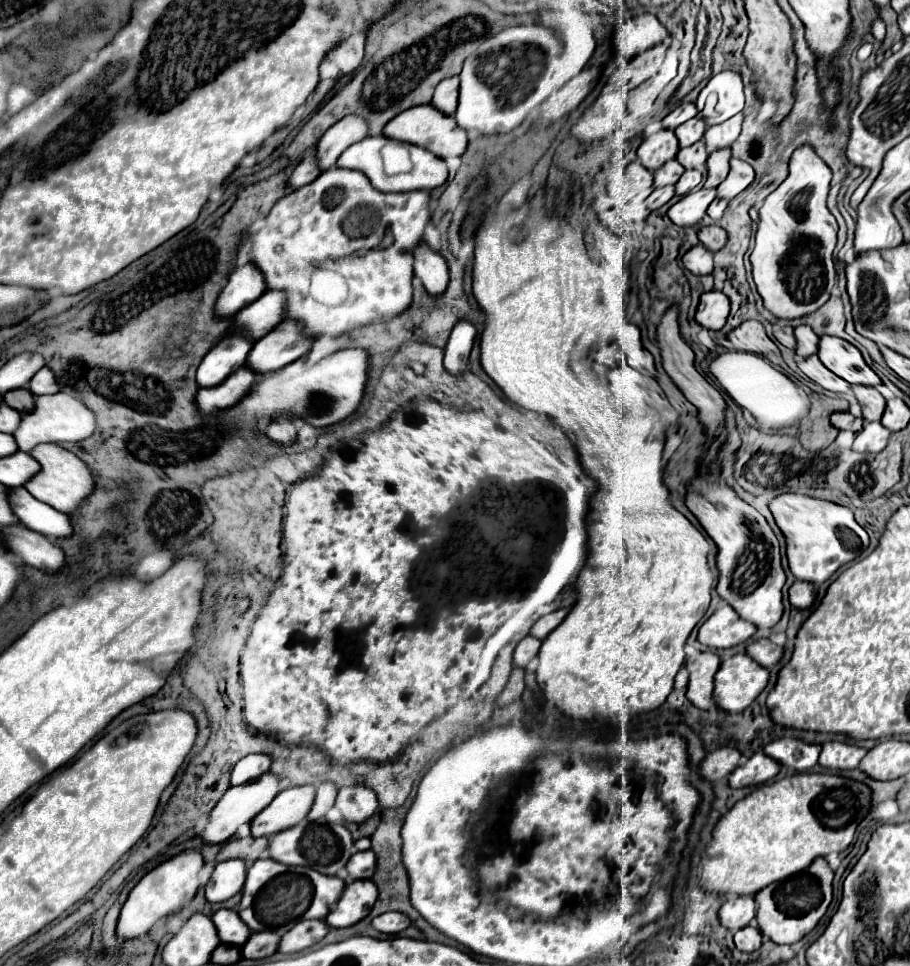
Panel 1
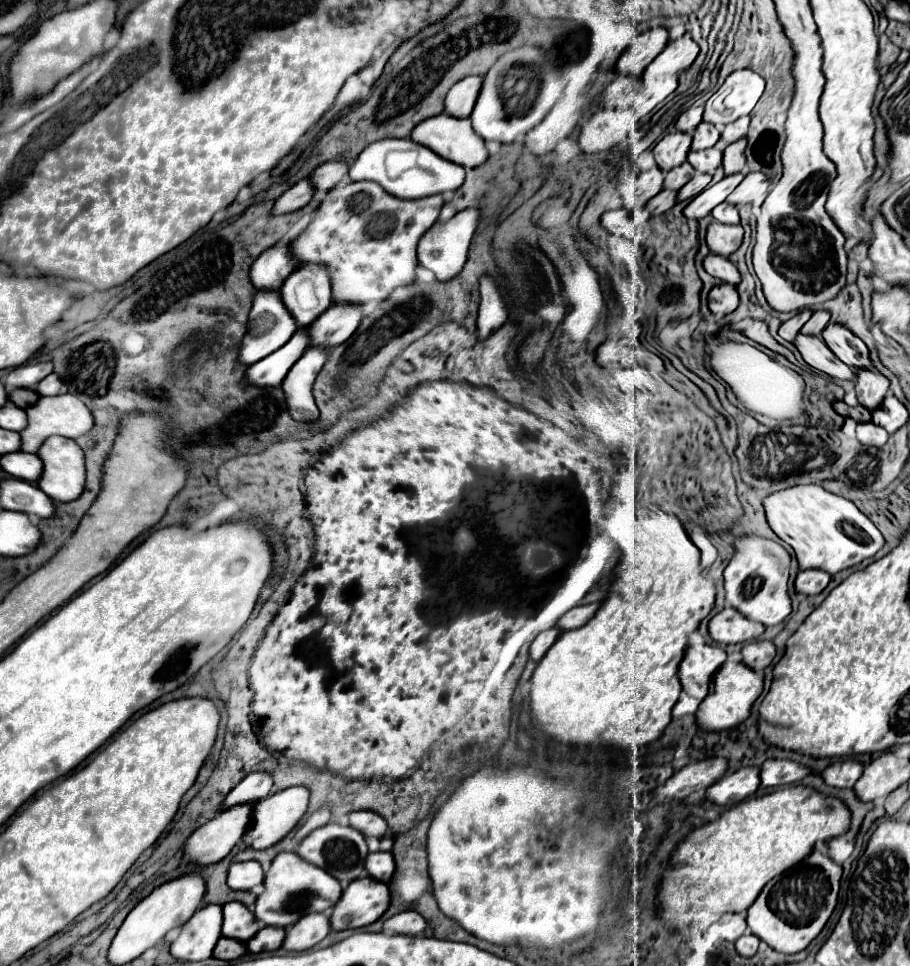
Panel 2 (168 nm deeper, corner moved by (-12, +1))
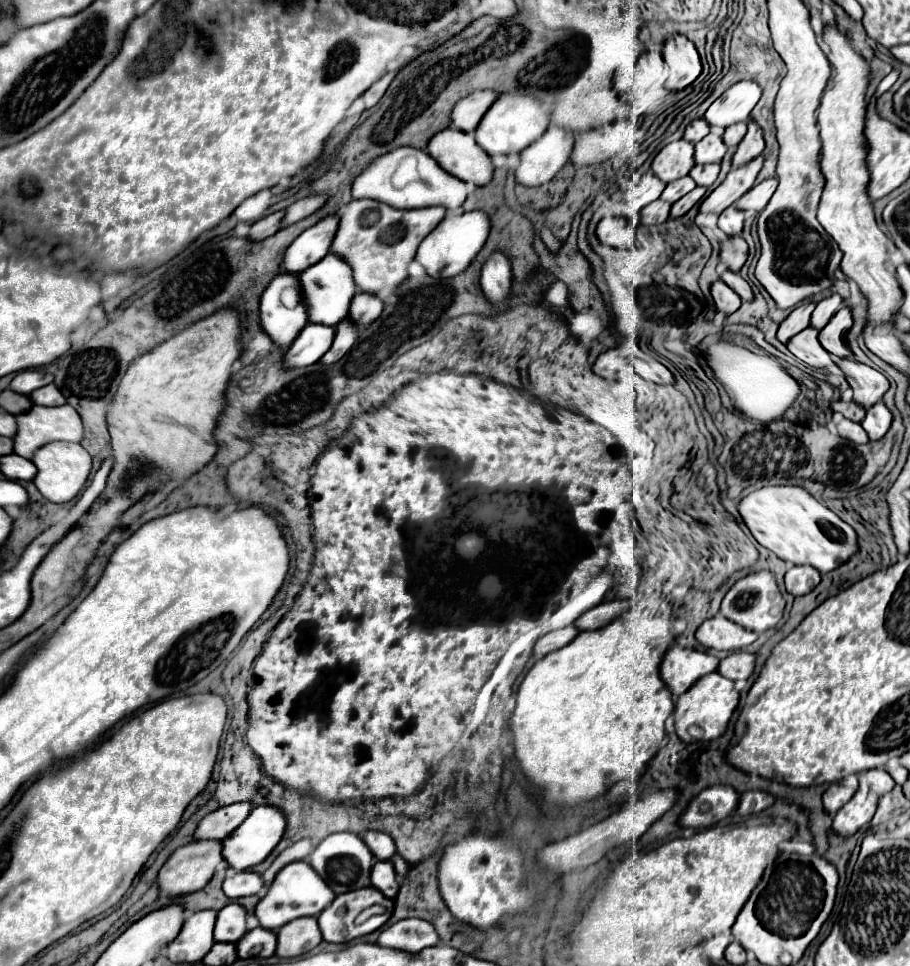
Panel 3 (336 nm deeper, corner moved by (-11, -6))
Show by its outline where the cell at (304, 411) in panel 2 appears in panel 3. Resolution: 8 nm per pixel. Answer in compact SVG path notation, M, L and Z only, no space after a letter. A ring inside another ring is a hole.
M349 320L339 322L337 332L335 332L335 340L333 340L331 348L321 356L319 364L335 364L353 346L355 338L357 338L357 328Z

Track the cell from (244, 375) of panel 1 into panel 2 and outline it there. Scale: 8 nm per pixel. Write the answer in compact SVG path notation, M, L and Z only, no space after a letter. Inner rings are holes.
M298 329L292 339L280 347L280 351L274 351L272 355L260 359L252 367L248 367L246 379L252 385L258 387L278 387L286 373L292 369L292 365L304 355L304 351L310 347L310 335L306 329Z

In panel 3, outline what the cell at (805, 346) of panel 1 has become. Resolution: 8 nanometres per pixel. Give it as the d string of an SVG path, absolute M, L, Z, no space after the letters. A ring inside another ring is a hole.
M837 294L821 300L811 314L811 328L823 330L823 326L827 326L827 322L833 318L833 314L839 310L839 306L841 306L841 296L837 296Z

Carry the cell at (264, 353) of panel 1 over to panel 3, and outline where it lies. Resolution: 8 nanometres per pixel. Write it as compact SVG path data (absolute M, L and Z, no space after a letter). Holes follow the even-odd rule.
M357 294L351 300L351 308L347 318L357 324L357 326L367 326L371 324L375 318L379 318L383 310L383 302L377 296L369 296L369 294Z

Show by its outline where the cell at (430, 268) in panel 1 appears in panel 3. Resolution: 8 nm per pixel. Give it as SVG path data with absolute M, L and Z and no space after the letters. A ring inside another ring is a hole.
M465 212L459 216L447 216L441 220L441 224L425 236L425 240L419 244L417 250L417 262L427 270L433 278L453 278L461 274L471 260L479 254L489 234L489 220L485 212Z

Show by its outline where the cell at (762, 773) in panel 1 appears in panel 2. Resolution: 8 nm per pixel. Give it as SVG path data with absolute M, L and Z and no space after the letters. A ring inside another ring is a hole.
M742 767L734 773L726 773L720 781L706 789L706 799L714 805L734 805L756 793L760 785L758 767Z

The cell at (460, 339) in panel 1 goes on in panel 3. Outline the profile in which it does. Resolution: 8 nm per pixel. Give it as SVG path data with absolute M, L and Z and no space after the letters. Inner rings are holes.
M495 252L489 256L481 270L481 290L489 304L501 304L511 294L511 264L505 254Z

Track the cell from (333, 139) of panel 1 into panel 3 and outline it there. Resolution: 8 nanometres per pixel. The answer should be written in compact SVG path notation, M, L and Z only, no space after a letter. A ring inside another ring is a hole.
M311 194L307 198L301 198L297 200L295 204L291 204L285 212L285 220L283 220L283 226L289 226L289 224L295 224L303 218L307 218L309 214L313 214L315 210L319 210L323 204L327 202L327 194Z

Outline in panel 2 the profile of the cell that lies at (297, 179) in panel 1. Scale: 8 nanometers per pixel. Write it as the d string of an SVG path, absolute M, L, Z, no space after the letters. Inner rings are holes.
M302 179L294 187L290 187L272 207L272 215L286 215L302 209L314 197L314 187L310 179Z

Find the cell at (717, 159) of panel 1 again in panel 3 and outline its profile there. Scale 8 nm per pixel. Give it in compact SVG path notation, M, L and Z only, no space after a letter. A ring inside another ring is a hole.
M749 120L749 130L747 130L745 138L741 140L741 144L737 146L733 160L731 160L731 166L739 168L743 164L749 164L751 160L755 160L763 152L763 148L765 148L763 132L759 130L759 126L755 126L755 122Z

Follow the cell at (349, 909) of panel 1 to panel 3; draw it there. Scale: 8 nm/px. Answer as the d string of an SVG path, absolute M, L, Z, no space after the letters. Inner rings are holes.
M373 886L359 888L359 890L353 890L347 894L339 894L331 902L331 906L319 914L319 926L323 932L323 940L339 944L339 942L349 942L353 938L365 936L365 934L381 928L389 920L391 912L393 912L393 900L383 896ZM373 904L385 906L385 914L373 916L367 922L363 922L361 926L357 926L355 918L359 916L359 912L363 912L365 908L369 908Z

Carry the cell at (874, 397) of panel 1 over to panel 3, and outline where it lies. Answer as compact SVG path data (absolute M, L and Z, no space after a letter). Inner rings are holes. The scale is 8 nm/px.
M835 358L835 362L839 362L839 368L843 370L849 386L853 388L853 400L859 406L871 408L889 390L889 380L881 372L853 360Z

